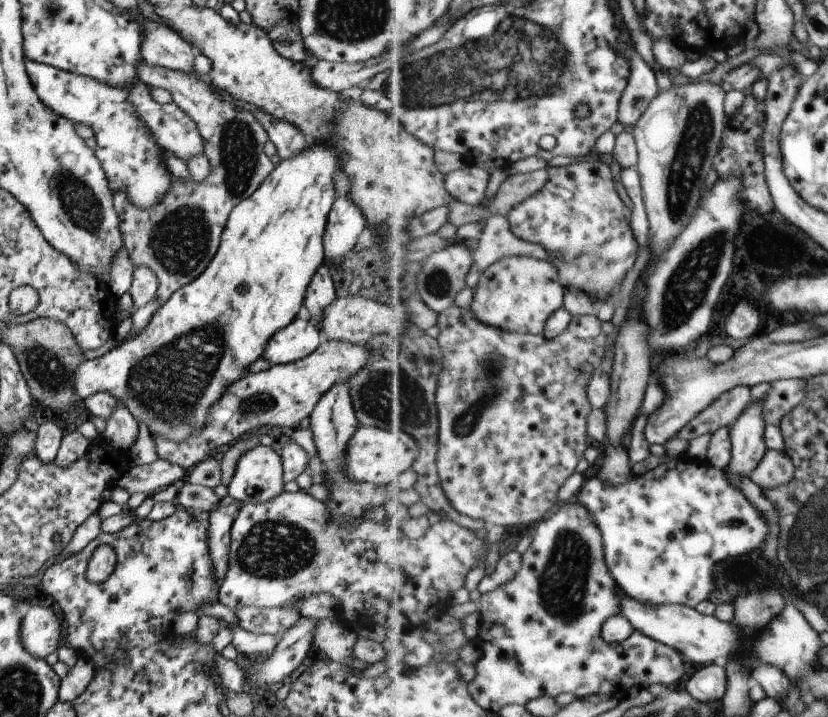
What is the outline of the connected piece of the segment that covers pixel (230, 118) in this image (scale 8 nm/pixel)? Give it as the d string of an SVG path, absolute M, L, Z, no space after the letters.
M141 60L135 65L136 78L147 87L157 87L167 90L172 96L172 102L179 110L187 114L197 125L206 150L209 174L200 182L188 179L182 181L171 177L170 189L154 207L137 209L120 191L112 194L112 203L117 213L119 230L122 234L122 246L134 267L148 266L156 274L158 287L154 296L158 307L165 302L178 288L188 285L195 280L209 264L216 253L220 236L231 209L244 198L251 196L262 180L271 172L274 165L263 153L263 144L267 142L266 130L249 111L241 110L224 101L223 97L212 87L206 77L197 73L184 73L163 67L149 66Z

